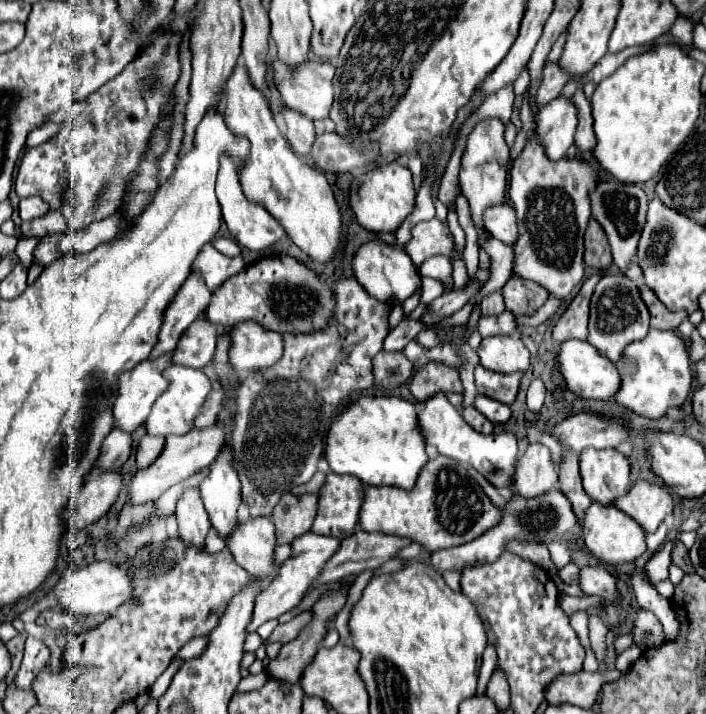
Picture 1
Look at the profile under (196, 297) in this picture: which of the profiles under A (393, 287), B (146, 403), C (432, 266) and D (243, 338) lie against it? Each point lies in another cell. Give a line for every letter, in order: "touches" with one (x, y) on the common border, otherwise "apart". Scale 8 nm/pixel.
A: apart
B: touches (161, 355)
C: apart
D: apart

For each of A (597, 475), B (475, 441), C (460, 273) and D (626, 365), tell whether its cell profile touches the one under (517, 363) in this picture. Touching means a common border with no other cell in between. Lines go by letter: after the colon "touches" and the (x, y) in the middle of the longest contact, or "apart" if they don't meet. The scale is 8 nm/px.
A: apart
B: apart
C: apart
D: apart

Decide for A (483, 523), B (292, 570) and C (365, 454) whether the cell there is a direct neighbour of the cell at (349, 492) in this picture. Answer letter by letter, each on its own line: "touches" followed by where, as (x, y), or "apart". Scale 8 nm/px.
A: touches (360, 507)
B: touches (325, 535)
C: touches (350, 475)

